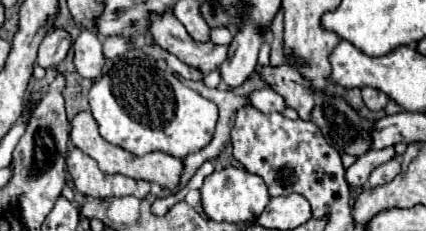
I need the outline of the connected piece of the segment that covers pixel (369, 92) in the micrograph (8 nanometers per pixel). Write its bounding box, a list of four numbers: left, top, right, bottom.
[361,87,389,111]

